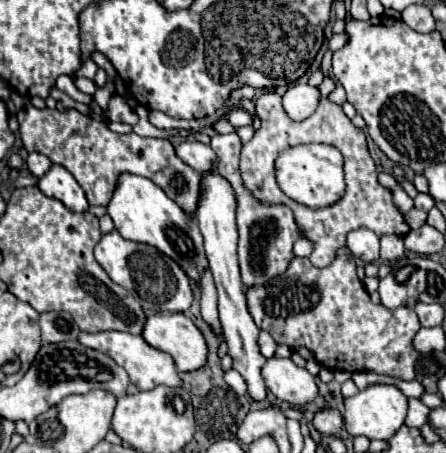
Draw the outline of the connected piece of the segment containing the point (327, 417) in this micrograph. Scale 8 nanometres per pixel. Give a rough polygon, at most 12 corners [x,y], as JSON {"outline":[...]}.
{"outline":[[321,409],[313,423],[325,435],[337,435],[343,425],[339,411]]}

